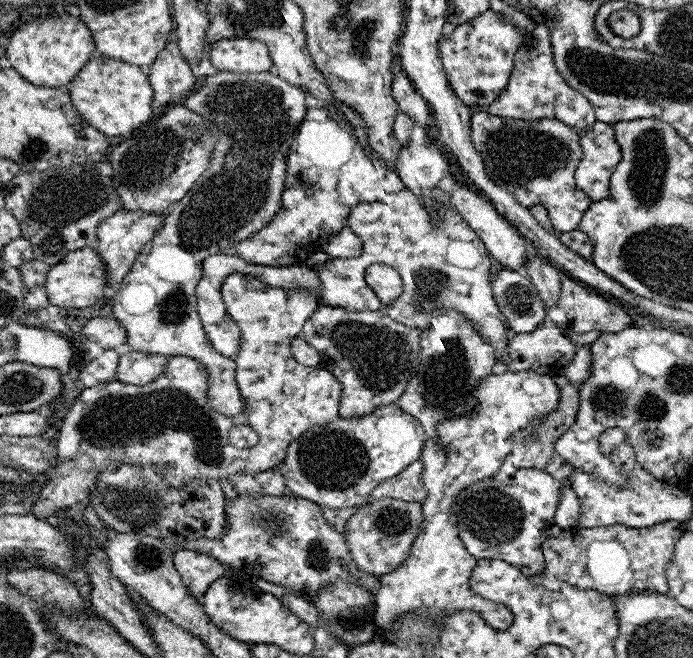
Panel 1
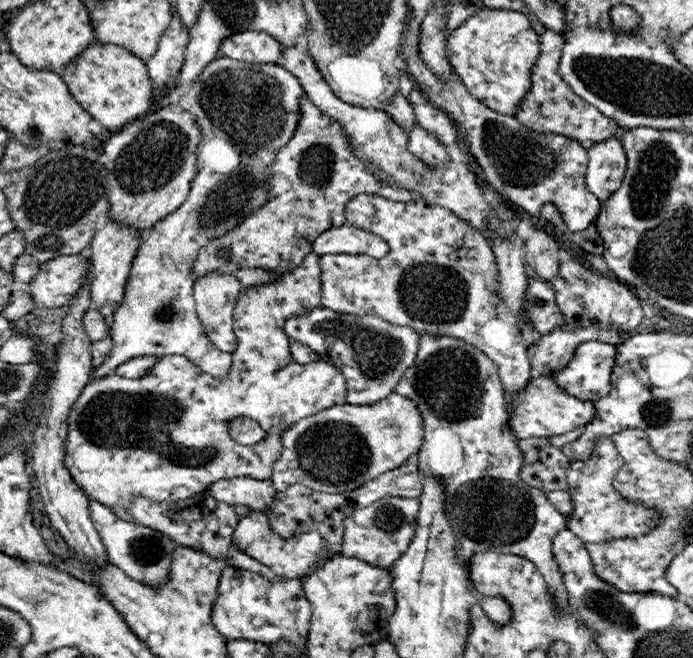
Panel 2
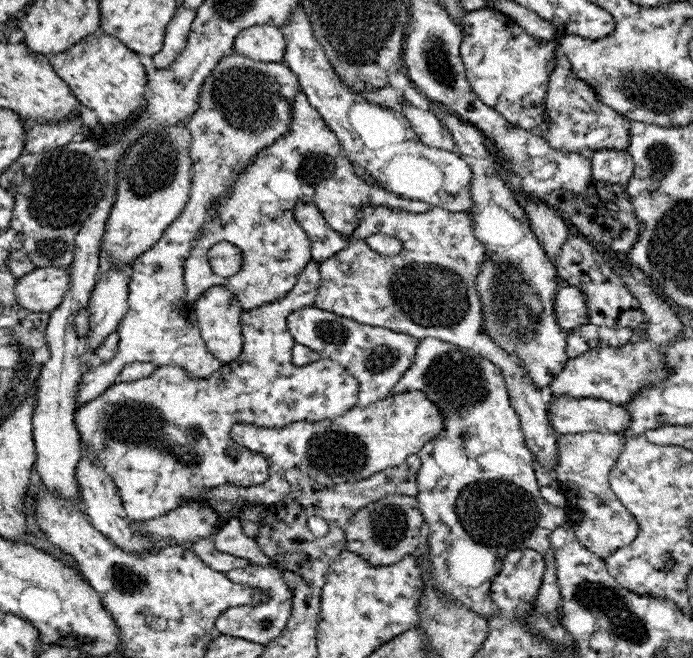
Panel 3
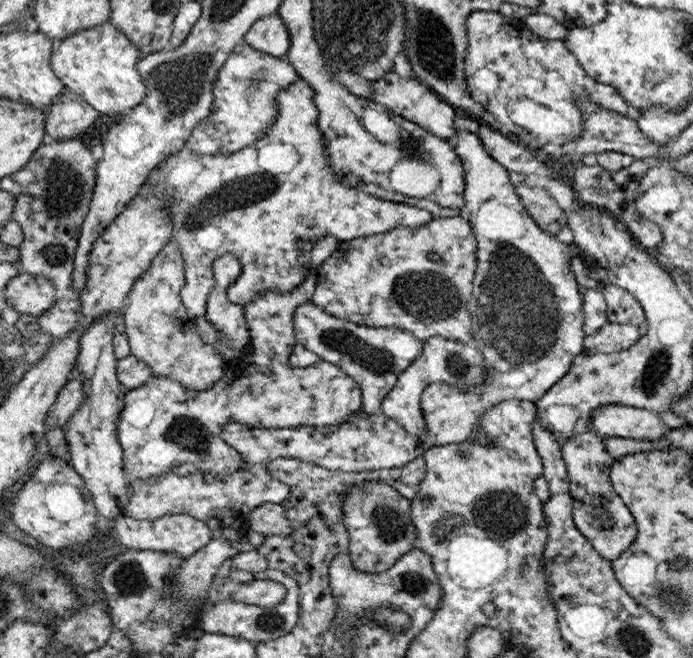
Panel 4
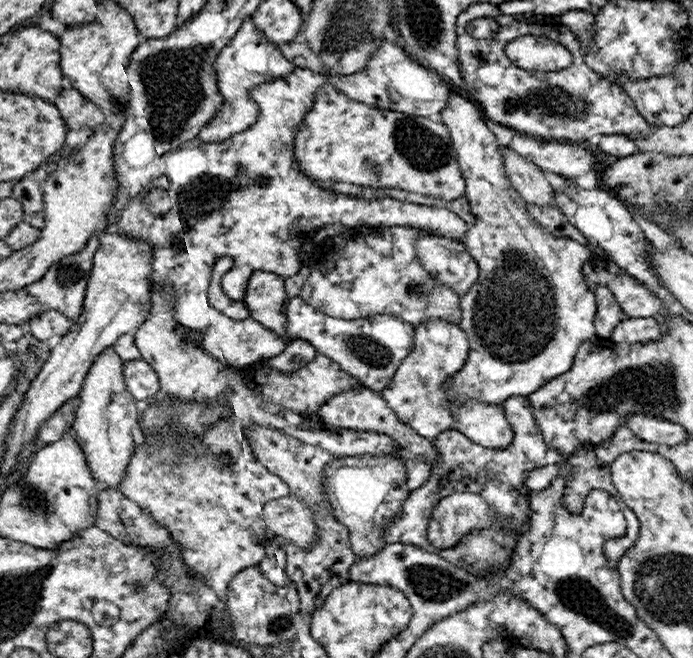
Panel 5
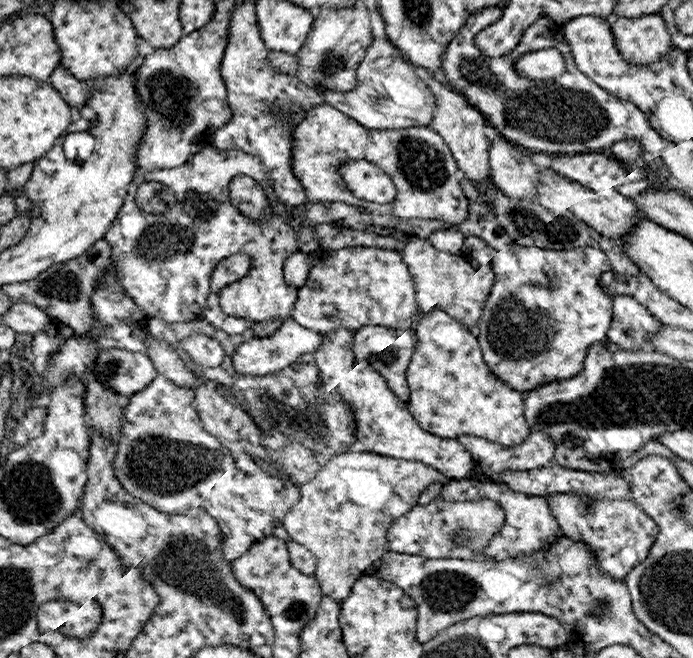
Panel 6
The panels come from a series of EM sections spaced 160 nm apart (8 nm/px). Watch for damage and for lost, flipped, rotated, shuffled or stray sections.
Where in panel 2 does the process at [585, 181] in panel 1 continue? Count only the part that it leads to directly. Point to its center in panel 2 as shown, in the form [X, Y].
[608, 169]

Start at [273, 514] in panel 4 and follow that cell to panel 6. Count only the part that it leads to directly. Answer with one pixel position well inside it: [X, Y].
[344, 517]

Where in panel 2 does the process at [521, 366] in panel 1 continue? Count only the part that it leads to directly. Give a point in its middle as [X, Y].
[550, 355]

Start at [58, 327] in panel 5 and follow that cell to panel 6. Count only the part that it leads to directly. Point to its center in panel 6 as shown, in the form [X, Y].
[24, 317]

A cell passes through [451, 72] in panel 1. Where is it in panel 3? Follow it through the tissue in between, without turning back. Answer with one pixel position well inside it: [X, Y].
[510, 70]

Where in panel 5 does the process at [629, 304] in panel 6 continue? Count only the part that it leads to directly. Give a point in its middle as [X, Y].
[609, 315]

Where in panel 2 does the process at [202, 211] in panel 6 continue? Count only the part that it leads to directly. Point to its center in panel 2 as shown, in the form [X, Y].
[314, 176]

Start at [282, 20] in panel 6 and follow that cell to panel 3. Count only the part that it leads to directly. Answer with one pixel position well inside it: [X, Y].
[264, 43]

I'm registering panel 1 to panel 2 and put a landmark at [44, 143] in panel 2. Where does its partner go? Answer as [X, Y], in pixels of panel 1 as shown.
[47, 149]

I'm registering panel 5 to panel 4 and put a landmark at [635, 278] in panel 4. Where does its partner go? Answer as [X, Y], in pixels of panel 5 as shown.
[632, 269]

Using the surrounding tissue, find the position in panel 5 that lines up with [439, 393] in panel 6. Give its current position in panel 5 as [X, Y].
[430, 389]

